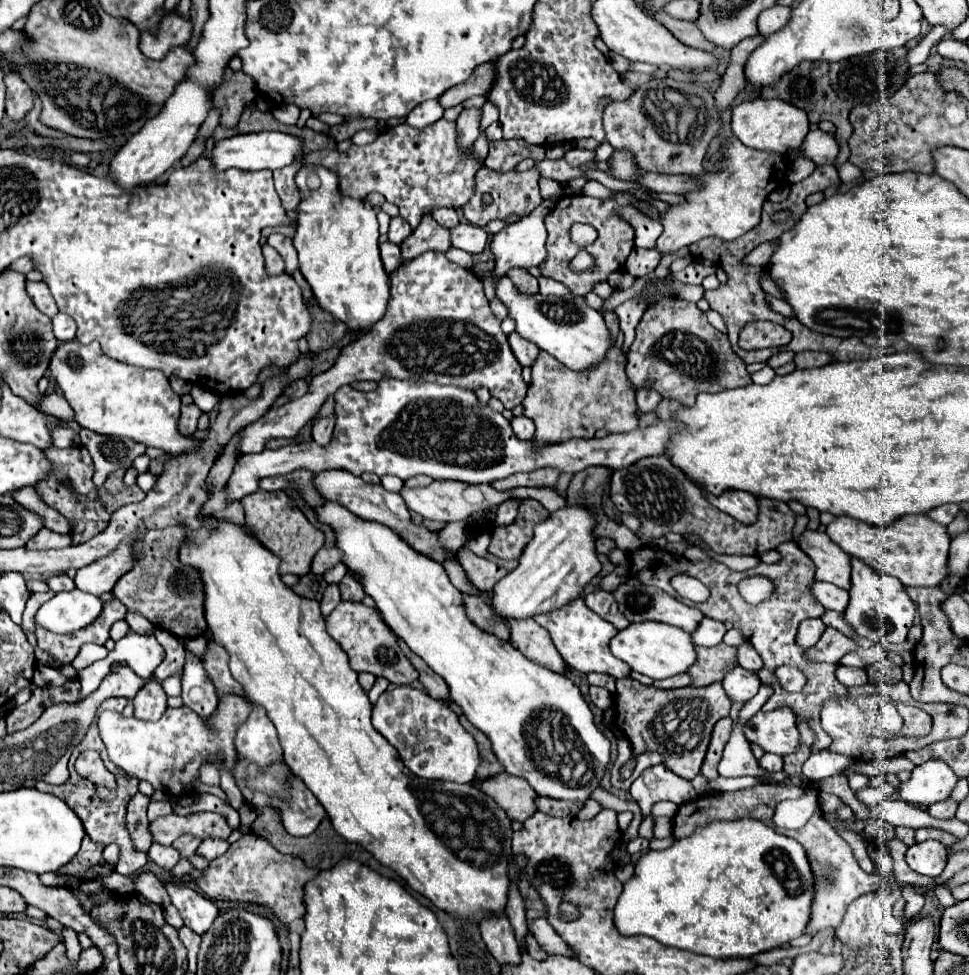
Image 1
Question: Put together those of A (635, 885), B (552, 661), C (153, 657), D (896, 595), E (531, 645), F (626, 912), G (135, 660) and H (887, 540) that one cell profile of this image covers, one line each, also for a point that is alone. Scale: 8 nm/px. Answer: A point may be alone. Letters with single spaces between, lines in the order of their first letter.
A F
B E
C G
D
H

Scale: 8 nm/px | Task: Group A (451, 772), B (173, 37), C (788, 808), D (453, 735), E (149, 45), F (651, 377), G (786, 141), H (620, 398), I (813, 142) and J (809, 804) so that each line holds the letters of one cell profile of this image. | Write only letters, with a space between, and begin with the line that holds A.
A D
B E
C J
F
G
H
I

